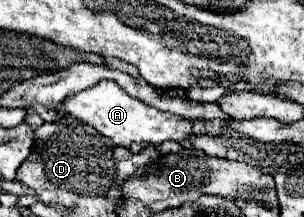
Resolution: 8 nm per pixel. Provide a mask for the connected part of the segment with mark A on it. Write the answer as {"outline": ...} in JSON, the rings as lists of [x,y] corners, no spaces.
{"outline":[[[101,80],[95,86],[69,96],[65,102],[61,102],[57,106],[57,114],[59,116],[71,114],[71,116],[95,126],[103,136],[111,138],[115,142],[115,146],[125,146],[125,148],[129,148],[133,142],[145,142],[145,144],[161,144],[167,140],[183,142],[185,138],[189,138],[193,134],[191,120],[187,120],[183,116],[175,116],[171,112],[157,110],[153,106],[147,106],[147,104],[139,102],[137,98],[131,98],[123,88],[119,88],[111,80]]]}

